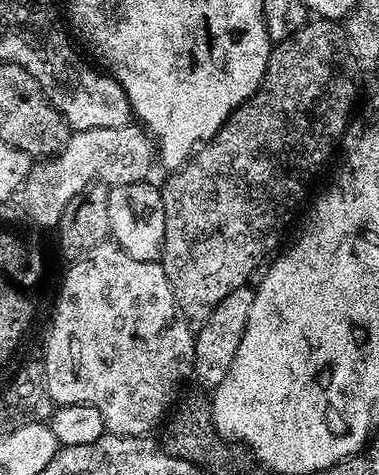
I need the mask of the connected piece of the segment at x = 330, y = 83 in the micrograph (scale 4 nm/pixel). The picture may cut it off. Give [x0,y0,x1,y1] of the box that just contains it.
[158,18,358,324]

